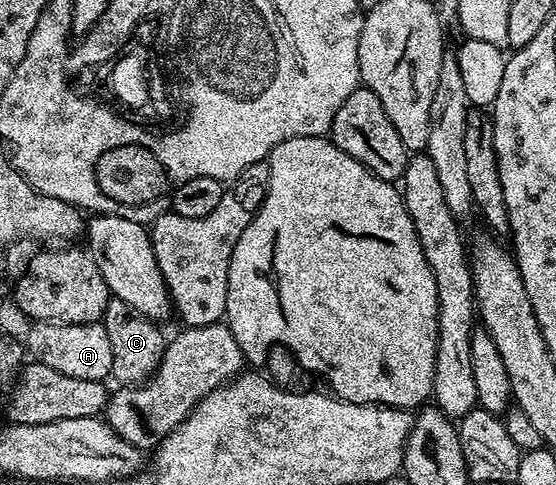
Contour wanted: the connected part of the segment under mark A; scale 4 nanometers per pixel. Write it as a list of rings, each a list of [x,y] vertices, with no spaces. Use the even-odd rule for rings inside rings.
[[[35,321],[24,336],[24,349],[37,364],[52,367],[60,375],[72,375],[72,379],[106,381],[112,371],[112,348],[105,327],[92,325],[53,325],[51,321]]]

